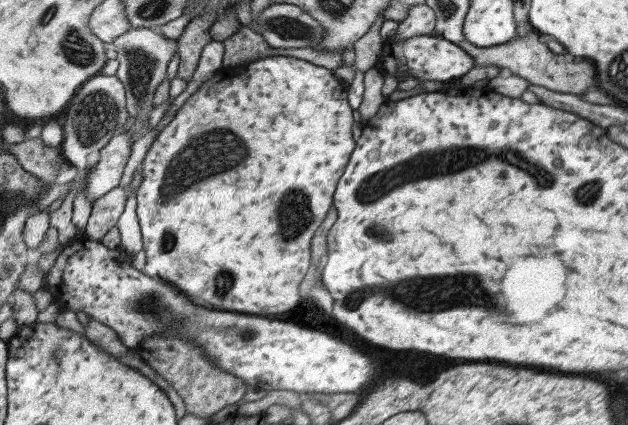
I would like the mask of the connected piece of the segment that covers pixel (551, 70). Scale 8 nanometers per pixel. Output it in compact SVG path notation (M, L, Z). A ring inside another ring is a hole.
M530 30L524 36L517 36L514 40L508 41L506 44L480 48L476 45L470 44L467 40L459 41L457 44L461 49L464 49L467 54L471 54L474 59L475 66L493 65L498 71L499 69L509 69L513 76L521 77L533 85L541 85L559 93L570 93L581 95L585 93L593 83L595 83L595 69L593 65L589 65L587 61L571 61L561 63L560 56L553 51L549 51L549 47L545 43L539 41L537 33ZM555 63L561 67L557 67Z

